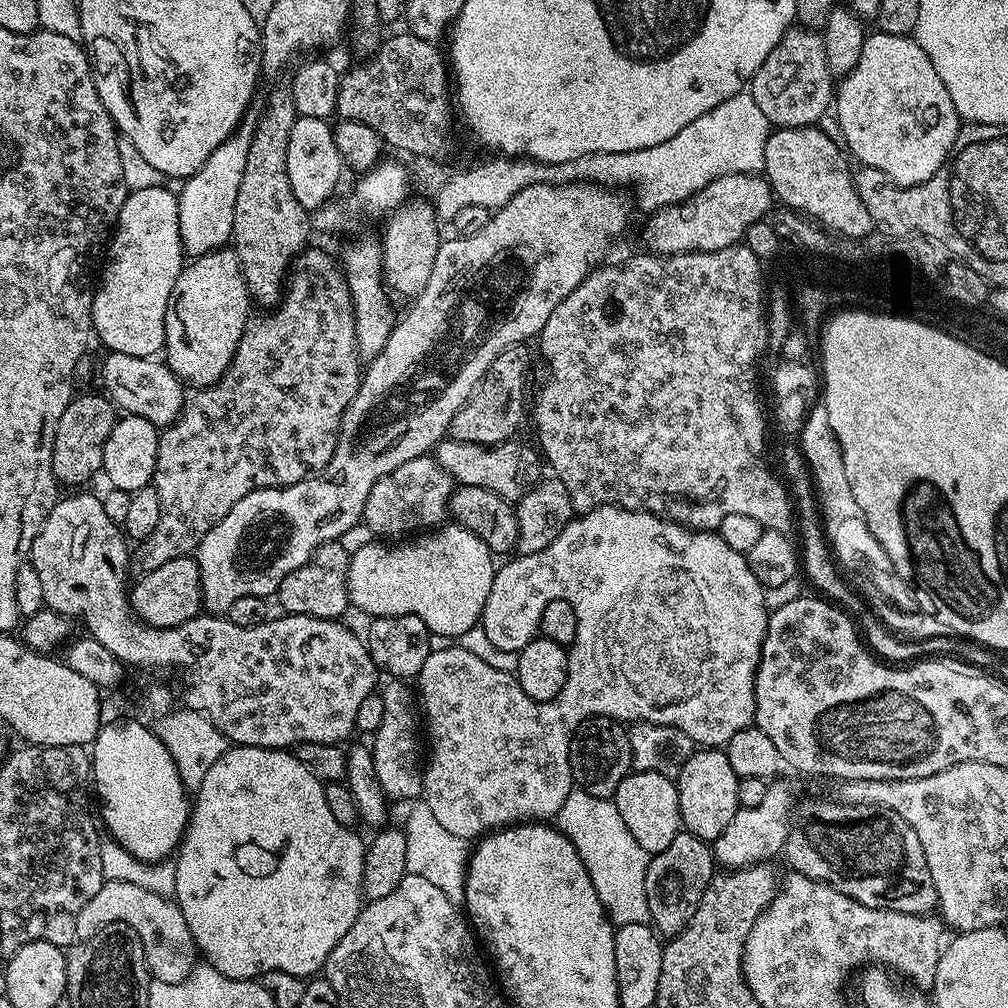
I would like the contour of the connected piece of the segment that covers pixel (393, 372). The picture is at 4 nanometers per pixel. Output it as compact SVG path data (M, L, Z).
M591 182L528 185L518 191L518 194L500 209L493 211L488 217L486 226L482 226L482 230L478 230L478 234L470 234L470 238L445 239L441 243L438 255L434 258L434 267L430 270L430 278L426 281L426 286L409 303L412 305L409 306L408 313L405 316L403 313L397 319L386 346L382 346L382 350L377 356L371 357L369 364L372 365L369 368L367 365L363 369L358 394L344 411L344 417L340 423L338 442L334 446L334 458L330 458L330 462L319 474L307 476L302 482L287 484L285 488L263 488L246 494L246 498L242 498L242 502L238 502L238 506L234 506L234 510L230 510L230 514L226 514L226 518L222 518L222 522L218 522L218 526L214 526L210 530L210 534L206 534L206 538L202 538L202 542L195 550L194 559L200 571L203 607L209 613L224 614L237 598L271 597L280 589L280 583L282 578L286 578L286 574L298 570L298 566L305 564L322 545L339 541L344 538L340 536L346 535L356 523L359 525L362 520L363 506L366 504L366 498L369 497L374 484L384 475L394 471L396 467L402 466L404 462L431 453L436 444L449 435L454 414L458 414L461 406L472 397L476 383L486 374L486 370L492 365L494 358L498 358L498 354L502 354L502 350L512 347L513 344L524 344L531 336L532 339L539 337L540 331L546 326L546 318L550 318L550 314L554 314L554 306L558 306L558 302L562 302L569 296L588 277L588 273L605 259L603 256L608 252L608 243L615 236L622 235L624 227L628 224L628 200L623 196L624 194L623 191L613 190Z

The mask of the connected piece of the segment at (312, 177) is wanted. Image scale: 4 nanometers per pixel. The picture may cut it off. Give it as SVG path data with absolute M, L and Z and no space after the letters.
M297 115L294 130L290 130L290 142L286 146L286 174L290 174L290 186L294 189L294 198L302 202L302 206L309 210L324 207L333 199L332 191L340 184L340 172L345 171L342 158L338 154L338 146L334 146L333 125L322 118L306 118Z

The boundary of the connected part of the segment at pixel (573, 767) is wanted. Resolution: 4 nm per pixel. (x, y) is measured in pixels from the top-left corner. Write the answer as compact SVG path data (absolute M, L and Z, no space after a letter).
M592 716L589 720L583 720L572 736L568 765L575 787L586 794L594 794L594 798L613 799L619 783L633 771L628 728L608 716Z

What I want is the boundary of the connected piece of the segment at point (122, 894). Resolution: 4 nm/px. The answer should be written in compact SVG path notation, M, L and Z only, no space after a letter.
M105 880L102 890L98 890L98 894L82 906L82 914L78 914L76 939L90 938L111 924L125 924L134 930L134 934L138 934L152 980L171 984L182 982L198 963L198 949L190 934L190 926L186 926L186 918L175 899L154 894L154 890L145 890L142 886L134 886L134 882Z

